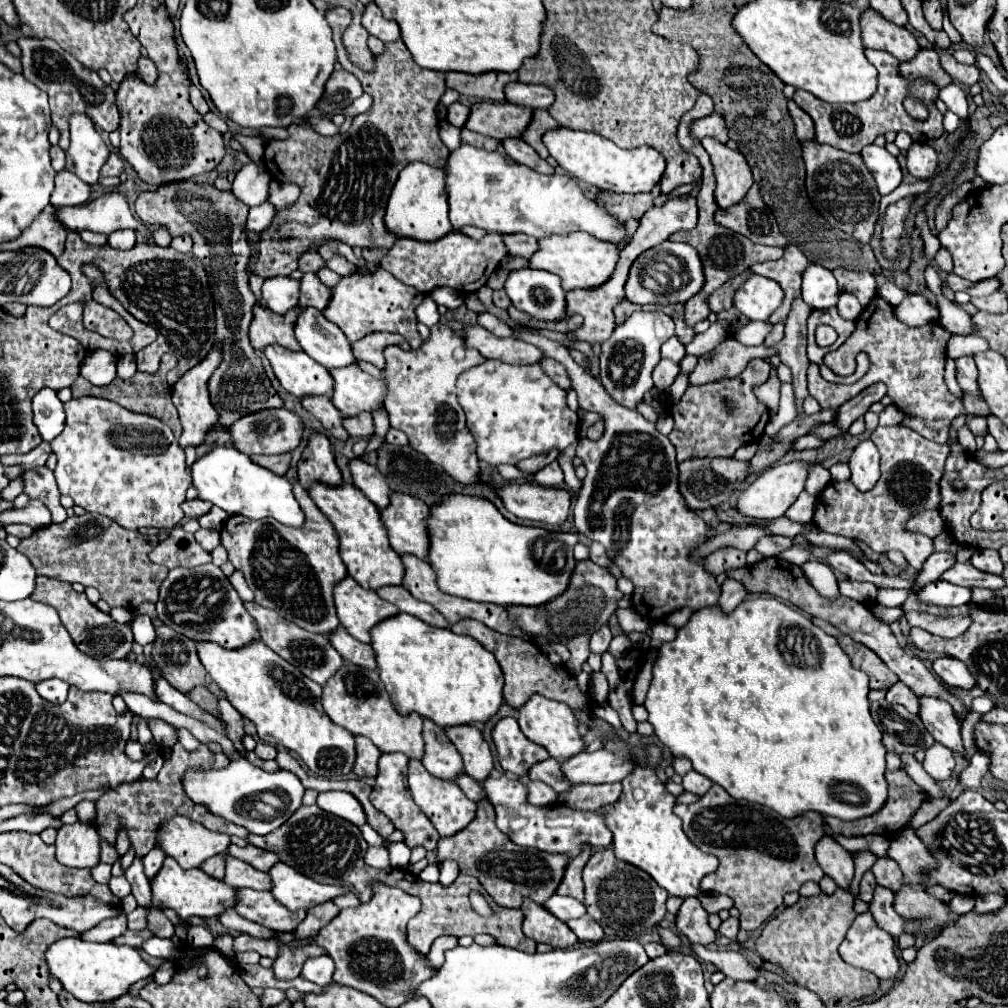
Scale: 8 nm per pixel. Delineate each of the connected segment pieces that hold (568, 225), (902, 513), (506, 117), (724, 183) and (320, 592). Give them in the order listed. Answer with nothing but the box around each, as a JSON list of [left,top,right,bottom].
[[445,142,629,246],[813,426,951,572],[467,102,533,140],[701,138,753,210],[221,482,347,636]]

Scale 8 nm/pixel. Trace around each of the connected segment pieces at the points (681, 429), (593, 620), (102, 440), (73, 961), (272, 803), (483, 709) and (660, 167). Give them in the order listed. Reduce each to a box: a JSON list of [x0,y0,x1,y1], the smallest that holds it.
[[668,358,769,462],[507,560,623,674],[51,396,191,530],[47,938,157,1002],[181,758,303,836],[371,612,503,730],[543,128,665,192]]

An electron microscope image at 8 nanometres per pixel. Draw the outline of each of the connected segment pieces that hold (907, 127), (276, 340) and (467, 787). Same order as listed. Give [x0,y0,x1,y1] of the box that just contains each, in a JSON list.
[[793,50,943,154],[249,304,301,352],[457,774,487,802]]

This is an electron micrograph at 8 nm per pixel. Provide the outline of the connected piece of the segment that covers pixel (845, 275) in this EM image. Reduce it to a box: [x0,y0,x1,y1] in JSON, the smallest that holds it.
[835,268,875,306]

